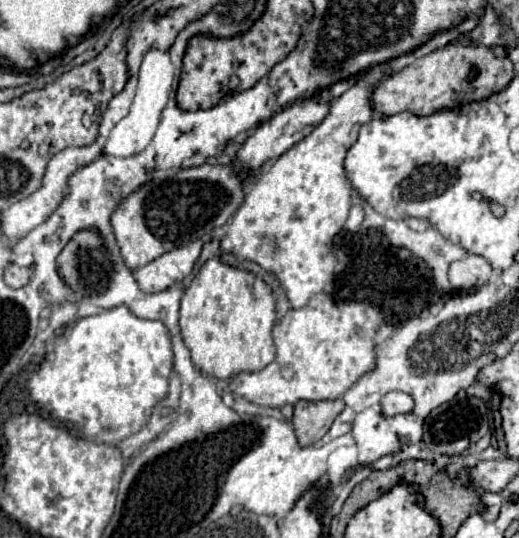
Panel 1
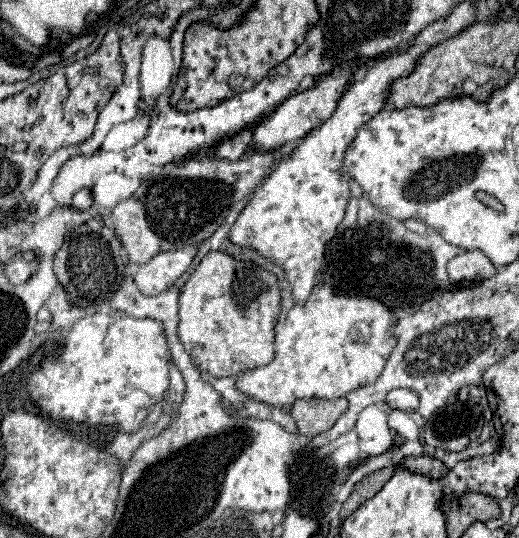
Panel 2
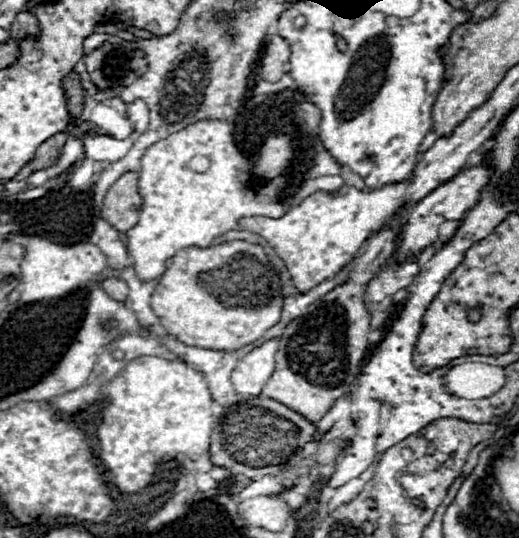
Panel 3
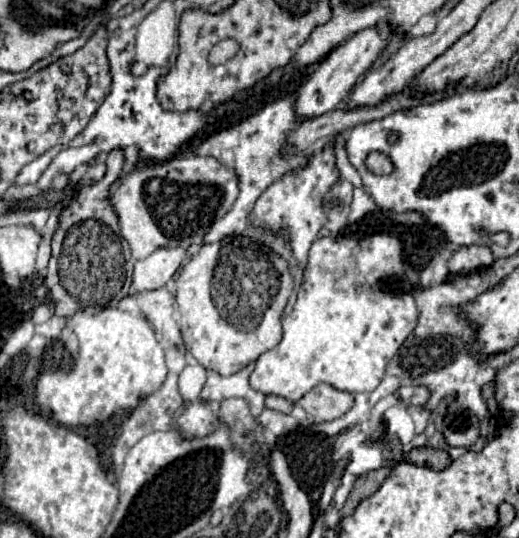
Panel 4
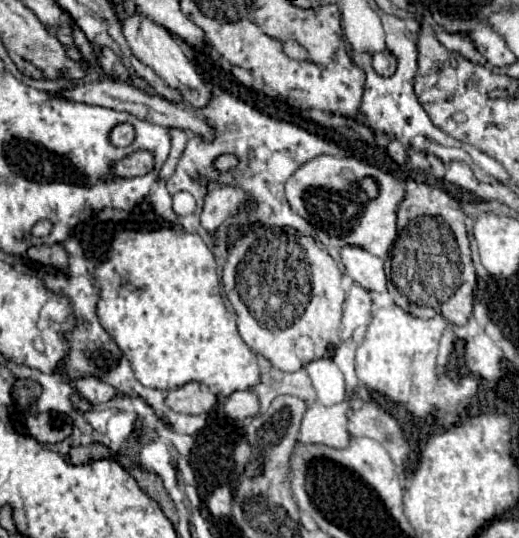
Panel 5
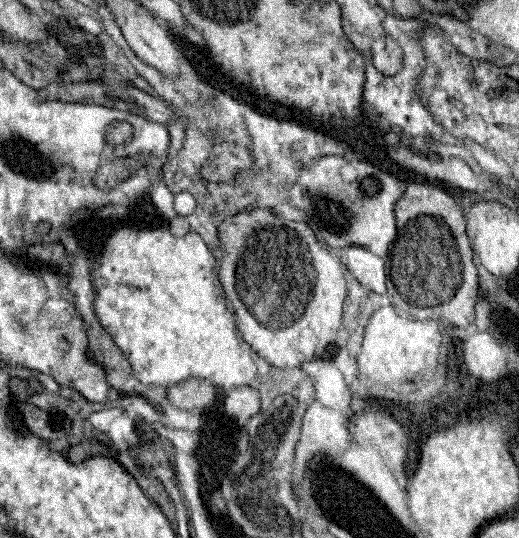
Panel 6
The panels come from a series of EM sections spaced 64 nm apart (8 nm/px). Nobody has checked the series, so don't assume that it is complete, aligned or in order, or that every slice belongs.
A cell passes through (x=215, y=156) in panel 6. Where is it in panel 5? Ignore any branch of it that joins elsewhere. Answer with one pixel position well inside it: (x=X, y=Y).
(x=223, y=162)

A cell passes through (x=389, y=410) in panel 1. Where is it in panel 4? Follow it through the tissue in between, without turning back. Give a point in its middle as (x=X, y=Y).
(x=417, y=396)

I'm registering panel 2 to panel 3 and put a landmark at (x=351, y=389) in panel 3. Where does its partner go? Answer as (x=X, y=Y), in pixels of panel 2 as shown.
(x=142, y=173)

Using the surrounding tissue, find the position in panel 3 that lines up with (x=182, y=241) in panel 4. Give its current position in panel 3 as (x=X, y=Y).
(x=285, y=346)

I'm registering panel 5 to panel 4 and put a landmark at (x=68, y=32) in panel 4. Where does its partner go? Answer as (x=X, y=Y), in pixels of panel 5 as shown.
(x=450, y=32)

